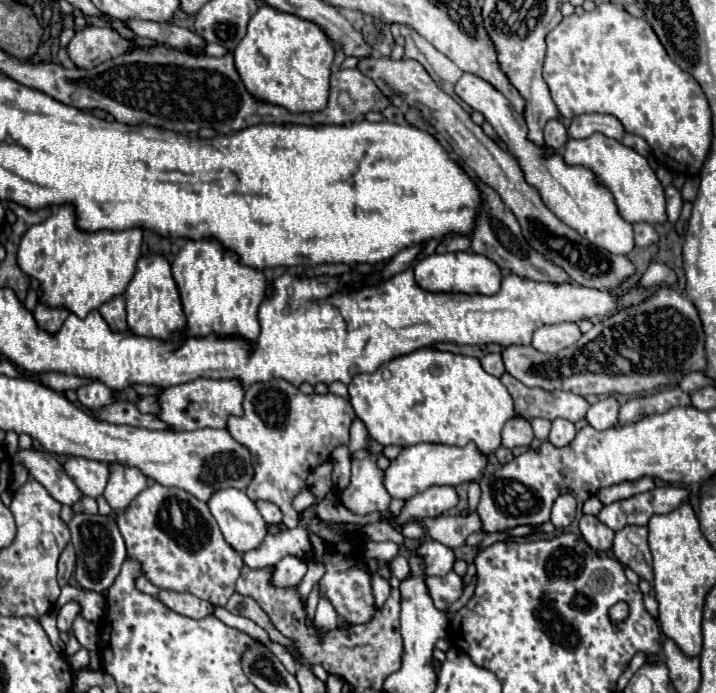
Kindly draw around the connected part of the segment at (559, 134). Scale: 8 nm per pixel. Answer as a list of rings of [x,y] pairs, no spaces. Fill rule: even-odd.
[[[550,119],[546,123],[546,127],[544,127],[544,139],[546,139],[546,145],[548,147],[562,149],[564,147],[564,141],[568,141],[566,127],[558,119]]]

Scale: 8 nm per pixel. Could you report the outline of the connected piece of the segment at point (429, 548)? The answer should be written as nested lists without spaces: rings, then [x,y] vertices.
[[[426,539],[418,547],[418,553],[424,557],[428,575],[444,575],[444,573],[452,571],[452,565],[456,561],[452,549],[448,549],[446,545],[442,545],[438,541],[432,541],[432,539]]]

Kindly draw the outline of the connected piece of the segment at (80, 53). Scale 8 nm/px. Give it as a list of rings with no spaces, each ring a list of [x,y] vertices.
[[[92,25],[82,31],[76,31],[76,35],[66,47],[70,59],[78,67],[90,65],[96,67],[98,63],[128,53],[132,49],[134,47],[124,37],[120,37],[120,33],[114,31],[112,27],[92,27]]]

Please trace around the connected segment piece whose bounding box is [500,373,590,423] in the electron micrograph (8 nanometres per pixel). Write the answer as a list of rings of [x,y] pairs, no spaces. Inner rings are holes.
[[[504,373],[500,381],[506,385],[514,399],[516,415],[532,421],[536,417],[544,417],[548,421],[556,417],[564,417],[572,423],[578,423],[586,417],[590,403],[576,393],[566,391],[546,391],[540,387],[526,387],[516,381],[510,373]]]

